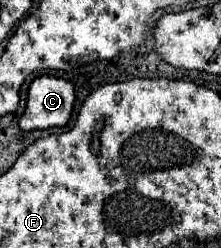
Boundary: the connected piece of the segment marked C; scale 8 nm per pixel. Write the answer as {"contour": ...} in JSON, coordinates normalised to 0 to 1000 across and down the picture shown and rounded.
{"contour":[[[176,306],[140,331],[113,460],[86,484],[95,524],[204,524],[294,508],[321,484],[339,355],[312,323]]]}

